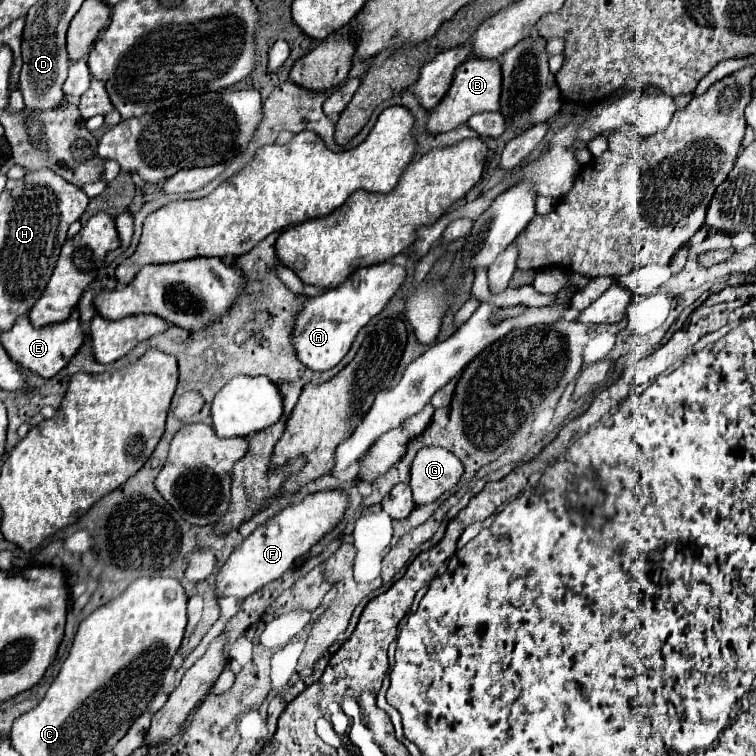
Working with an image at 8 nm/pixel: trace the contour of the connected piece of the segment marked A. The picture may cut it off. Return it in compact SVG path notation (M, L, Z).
M381 262L377 266L367 266L365 270L353 272L341 286L323 292L321 296L309 298L301 308L301 314L295 320L293 344L299 360L311 370L329 370L333 368L353 344L357 332L383 310L383 306L397 292L405 280L405 268Z

